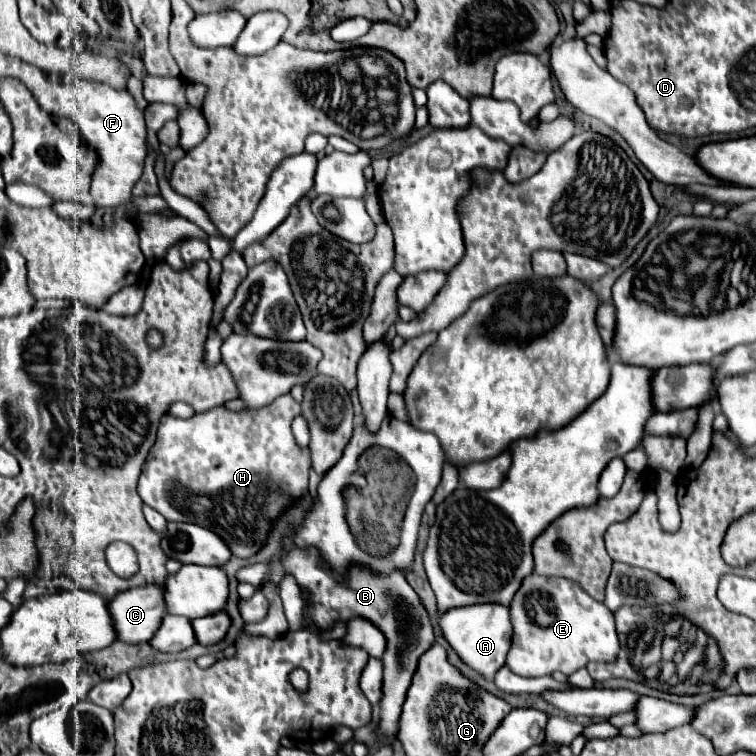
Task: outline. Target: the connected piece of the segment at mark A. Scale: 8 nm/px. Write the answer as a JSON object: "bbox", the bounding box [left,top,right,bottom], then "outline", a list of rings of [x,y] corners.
{"bbox":[439,603,513,681],"outline":[[[495,603],[455,607],[455,609],[447,611],[447,613],[443,613],[439,623],[441,623],[441,629],[445,633],[445,639],[459,653],[459,657],[469,667],[479,671],[487,681],[493,681],[493,675],[497,673],[497,669],[501,669],[505,665],[507,653],[511,649],[513,629],[511,629],[509,607],[507,605],[505,607],[495,605]]]}

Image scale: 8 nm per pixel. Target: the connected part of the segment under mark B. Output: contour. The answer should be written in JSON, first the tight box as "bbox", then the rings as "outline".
{"bbox":[237,545,435,745],"outline":[[[297,545],[289,547],[287,553],[281,555],[279,561],[271,563],[257,563],[251,567],[243,567],[237,573],[239,581],[251,583],[255,589],[261,589],[267,581],[279,589],[279,583],[285,575],[295,577],[297,585],[307,593],[311,605],[311,619],[313,623],[327,631],[337,621],[349,621],[353,617],[363,617],[371,621],[381,633],[387,637],[387,649],[381,657],[383,661],[383,697],[379,701],[379,721],[377,721],[377,735],[383,743],[391,745],[397,737],[399,729],[399,715],[401,705],[405,701],[407,689],[411,685],[411,677],[415,675],[419,657],[433,645],[435,633],[429,613],[425,611],[419,595],[407,583],[401,571],[393,571],[389,577],[377,577],[375,571],[363,565],[349,565],[345,573],[337,573],[315,547],[299,549]]]}

